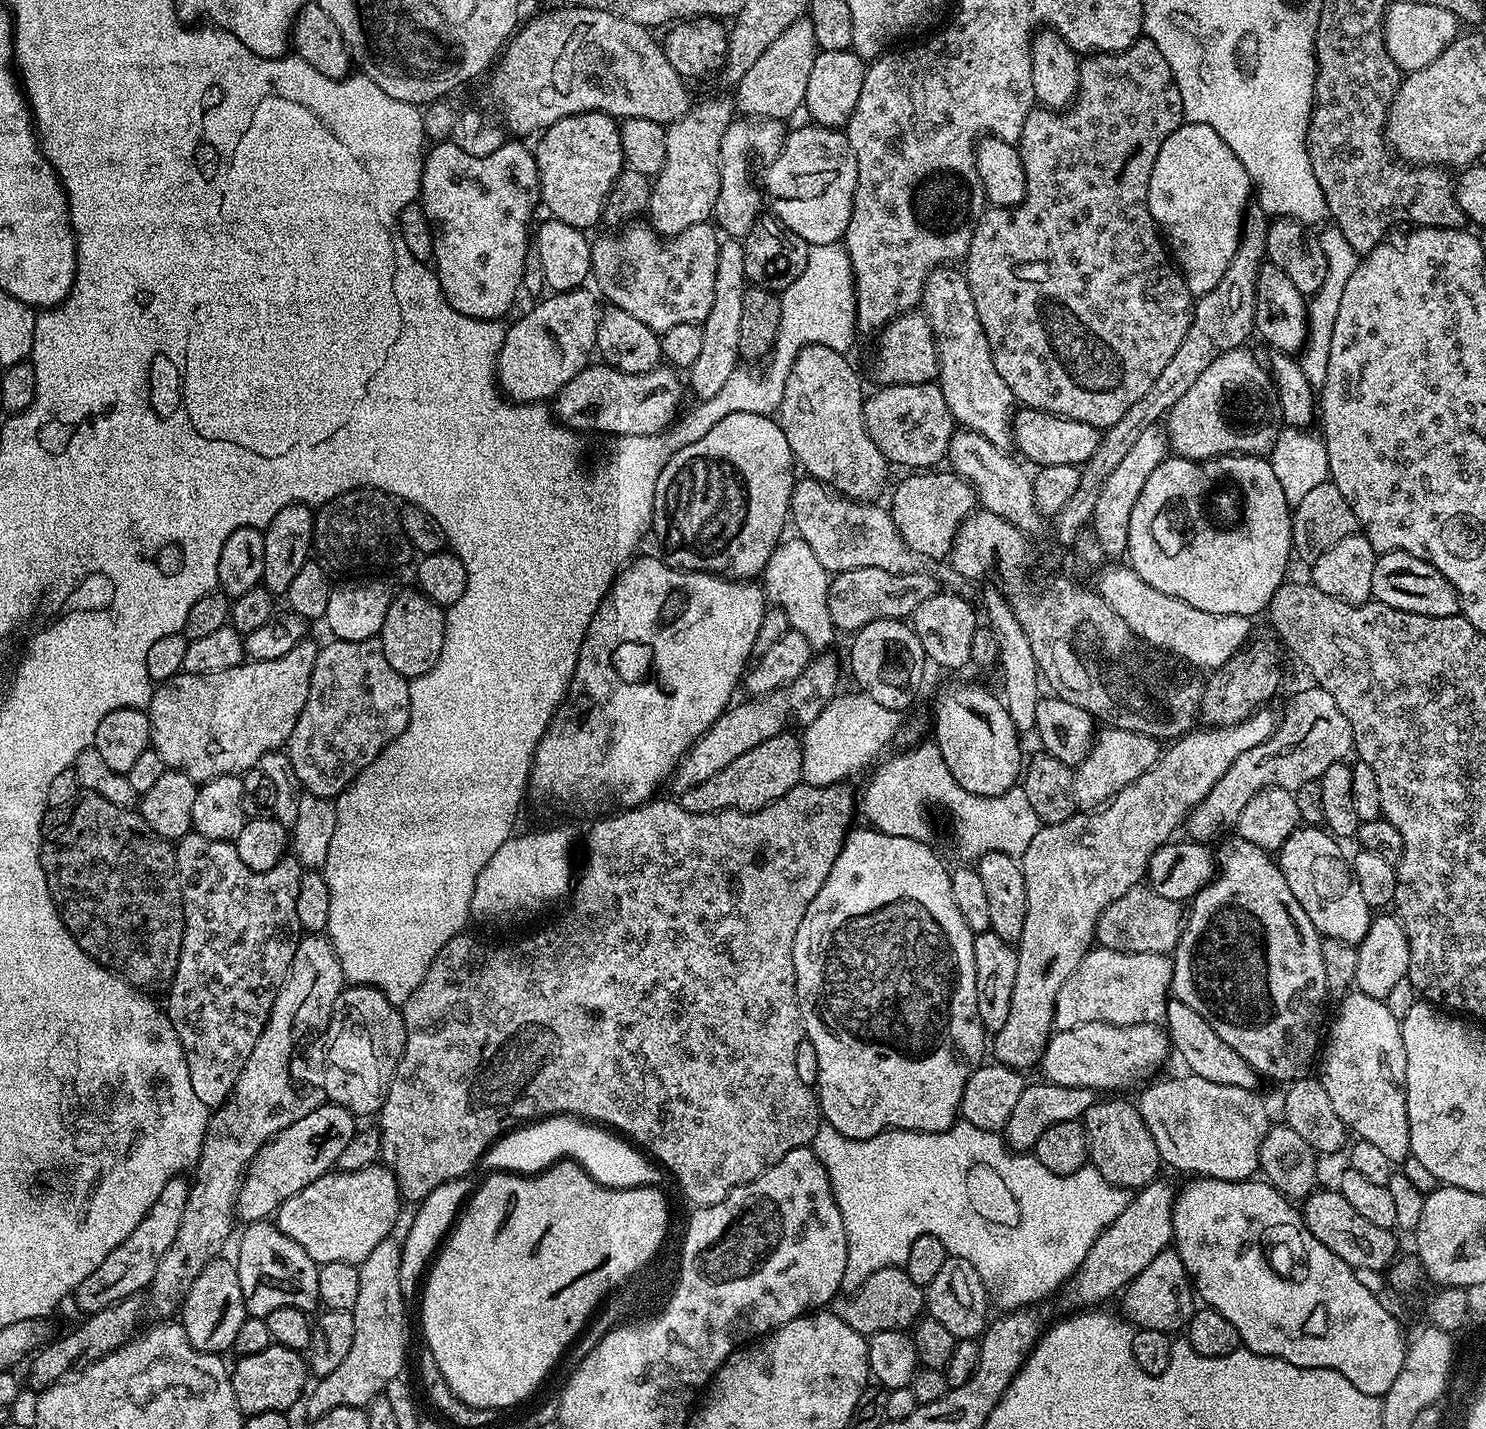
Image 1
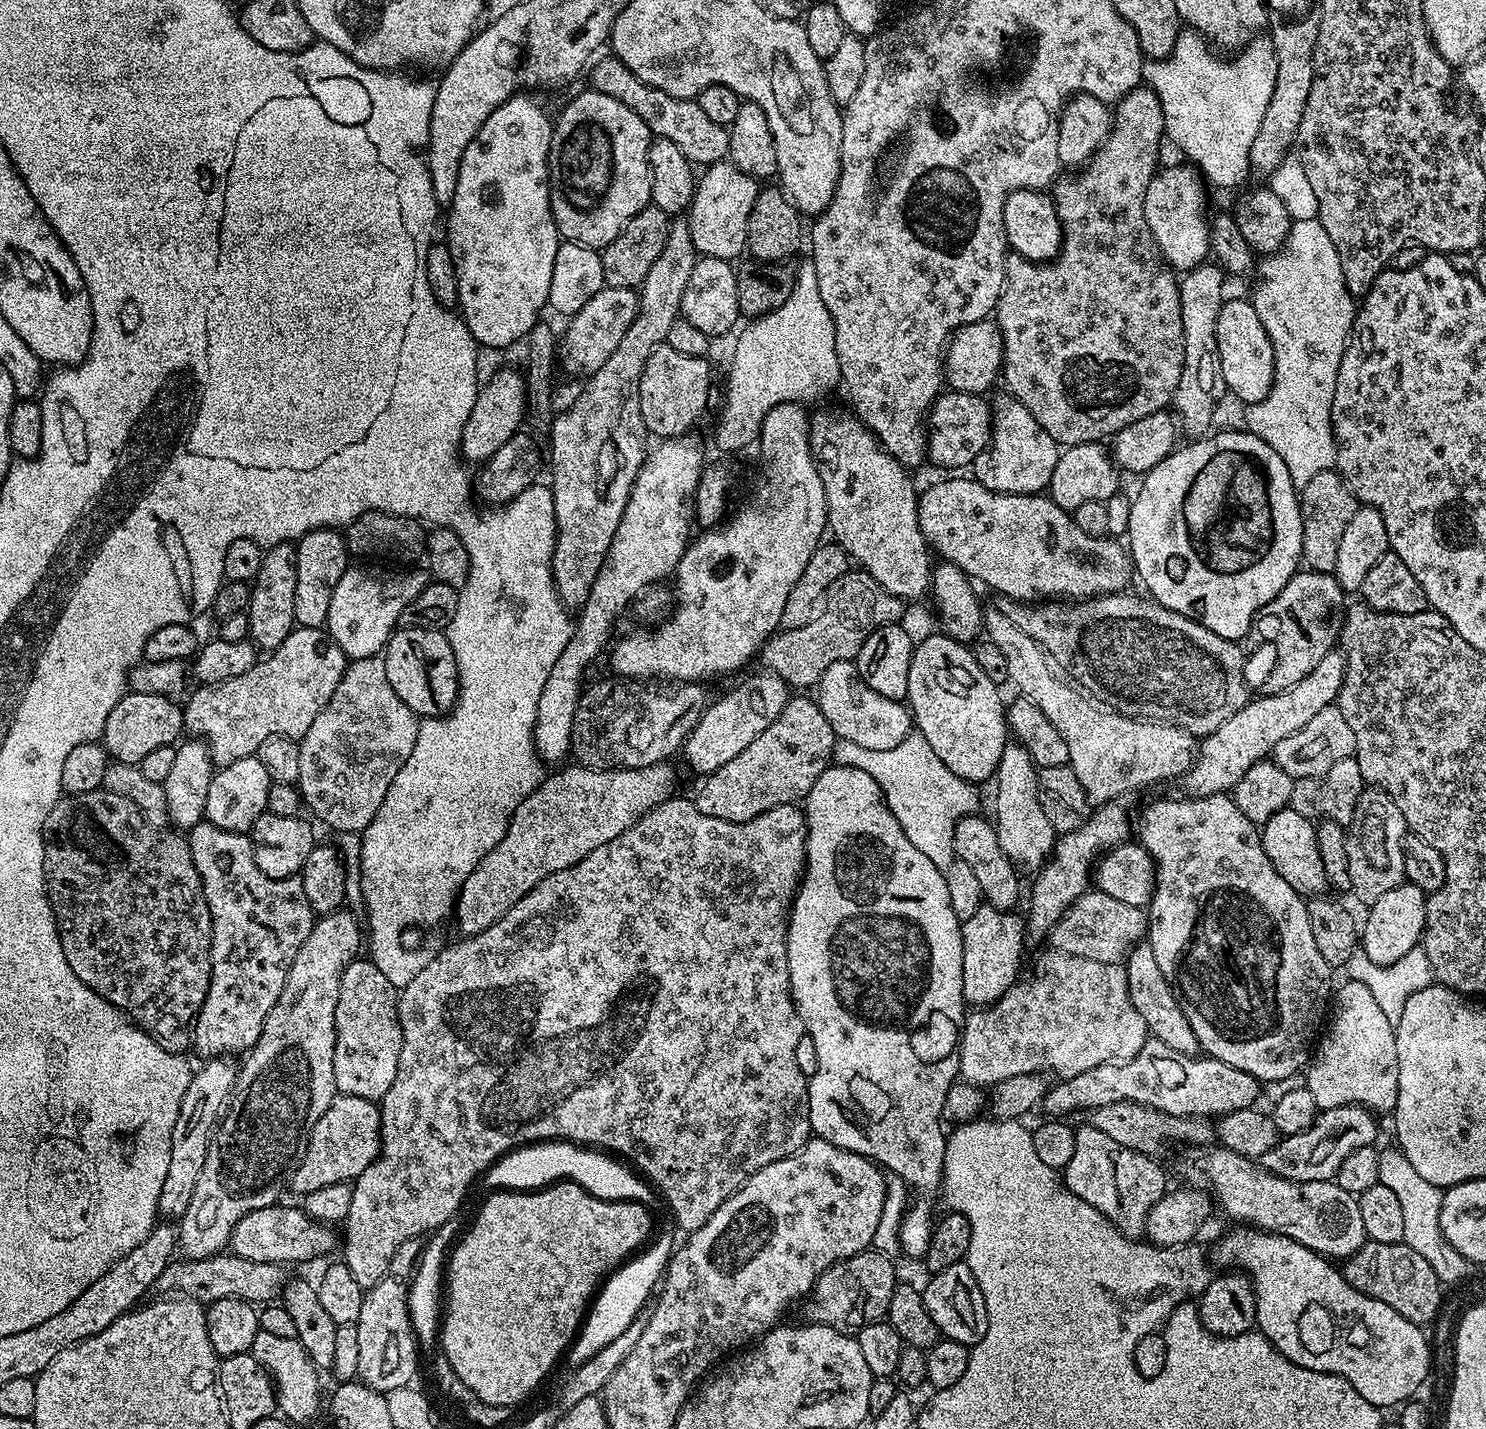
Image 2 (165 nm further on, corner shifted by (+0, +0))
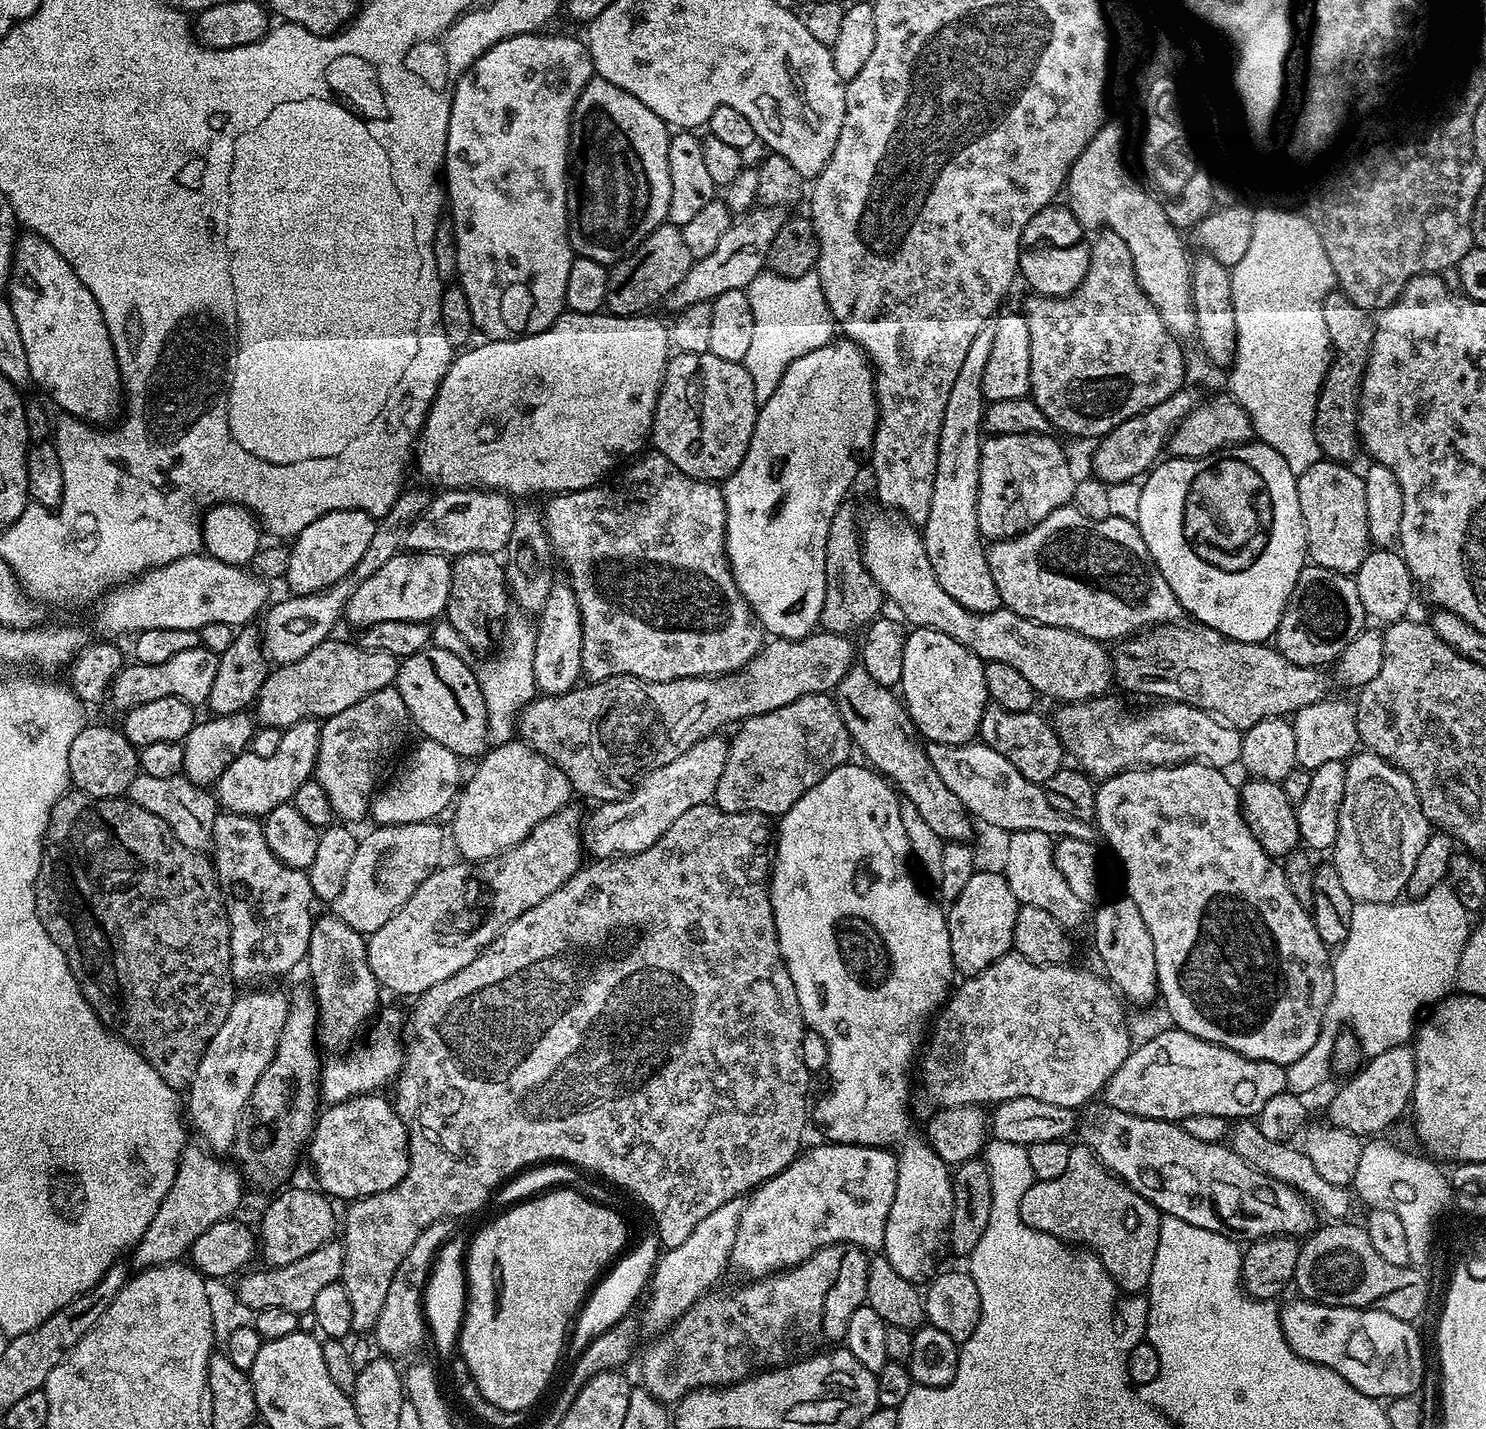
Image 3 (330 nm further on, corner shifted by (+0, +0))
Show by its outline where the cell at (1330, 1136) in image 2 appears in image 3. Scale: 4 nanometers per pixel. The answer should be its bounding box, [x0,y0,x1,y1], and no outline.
[1327,1044,1416,1138]

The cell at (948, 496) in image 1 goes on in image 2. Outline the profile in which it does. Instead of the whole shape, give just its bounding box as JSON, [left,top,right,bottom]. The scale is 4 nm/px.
[918,474,1134,602]

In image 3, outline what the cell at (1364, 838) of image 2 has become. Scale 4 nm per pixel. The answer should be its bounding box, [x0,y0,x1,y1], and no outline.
[1330,751,1429,904]

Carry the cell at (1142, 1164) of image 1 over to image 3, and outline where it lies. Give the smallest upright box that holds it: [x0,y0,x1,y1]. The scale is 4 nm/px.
[1020,1143,1162,1294]

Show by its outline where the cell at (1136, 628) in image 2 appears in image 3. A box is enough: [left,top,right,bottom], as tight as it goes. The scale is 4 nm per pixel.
[1110,622,1329,730]

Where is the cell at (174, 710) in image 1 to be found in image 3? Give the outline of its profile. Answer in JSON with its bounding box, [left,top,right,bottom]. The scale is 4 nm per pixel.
[254,640,397,730]

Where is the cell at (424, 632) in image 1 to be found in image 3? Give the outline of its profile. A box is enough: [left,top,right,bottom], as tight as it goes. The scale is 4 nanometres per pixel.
[394,646,490,758]

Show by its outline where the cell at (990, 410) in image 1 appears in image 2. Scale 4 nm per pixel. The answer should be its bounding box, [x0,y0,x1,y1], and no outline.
[970,394,1061,496]

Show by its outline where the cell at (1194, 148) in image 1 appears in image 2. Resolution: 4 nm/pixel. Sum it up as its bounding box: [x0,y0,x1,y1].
[1144,164,1210,274]

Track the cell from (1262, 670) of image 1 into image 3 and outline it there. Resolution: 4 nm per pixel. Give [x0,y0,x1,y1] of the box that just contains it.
[1274,566,1366,666]

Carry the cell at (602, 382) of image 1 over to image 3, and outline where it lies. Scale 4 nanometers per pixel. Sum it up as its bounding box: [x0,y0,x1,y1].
[403,488,517,558]

